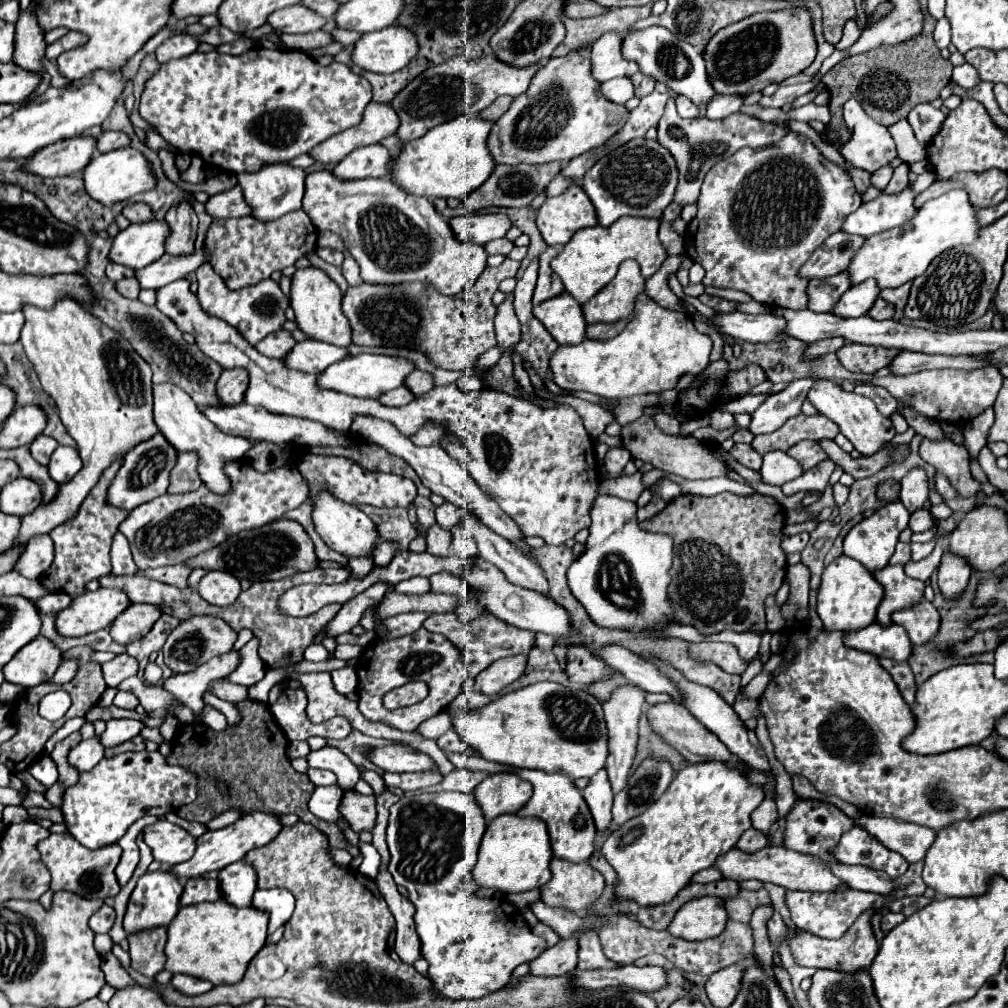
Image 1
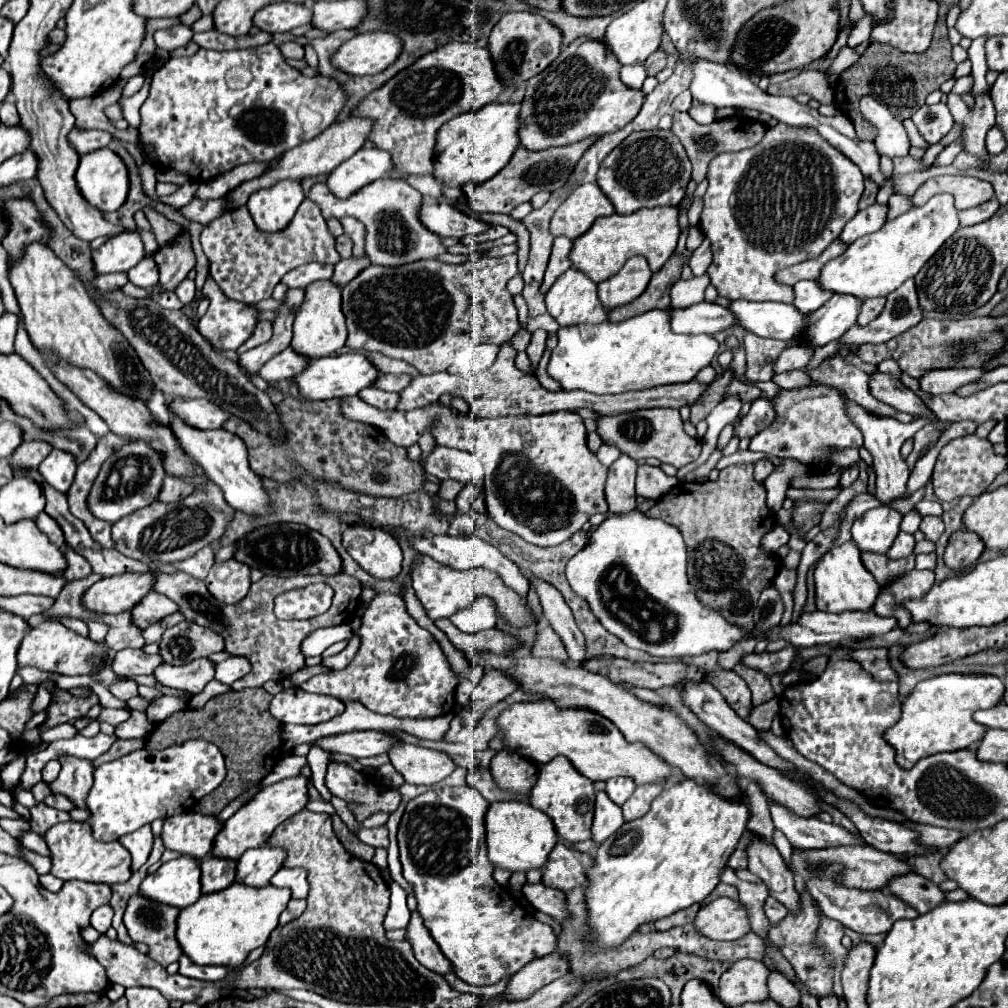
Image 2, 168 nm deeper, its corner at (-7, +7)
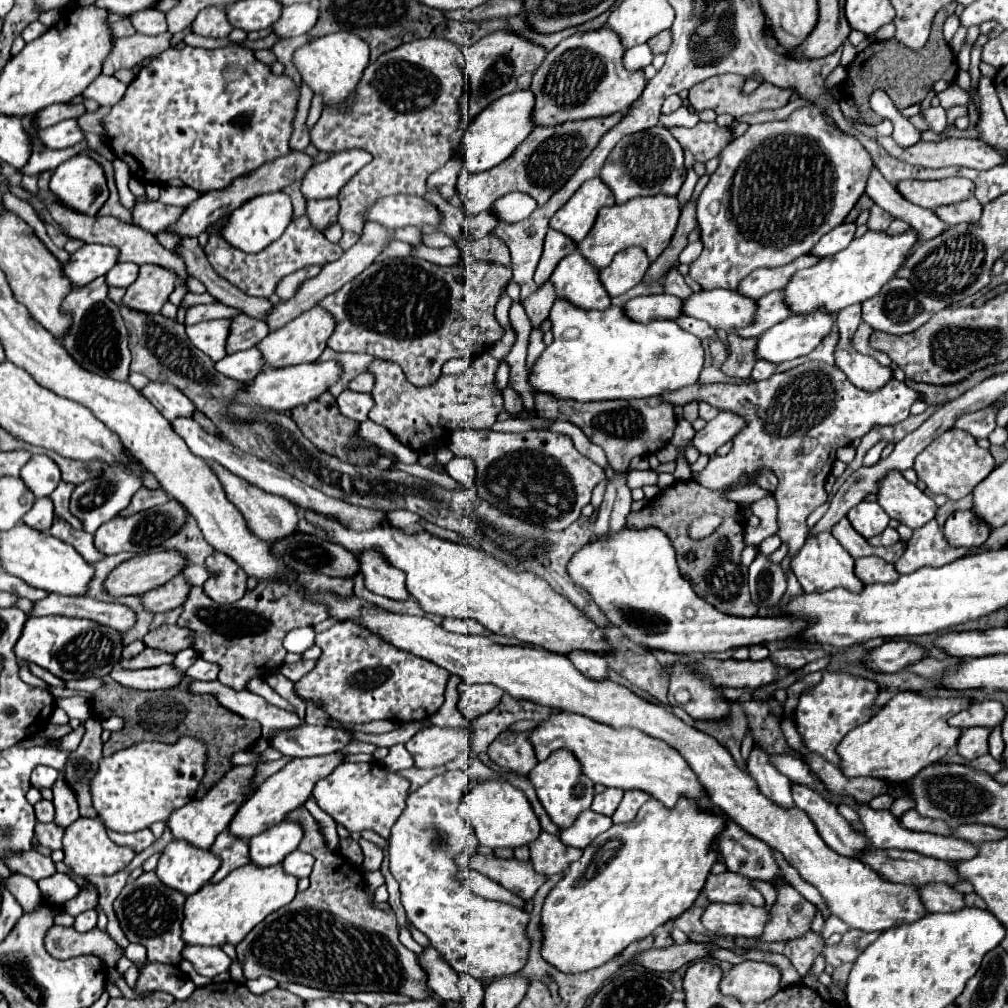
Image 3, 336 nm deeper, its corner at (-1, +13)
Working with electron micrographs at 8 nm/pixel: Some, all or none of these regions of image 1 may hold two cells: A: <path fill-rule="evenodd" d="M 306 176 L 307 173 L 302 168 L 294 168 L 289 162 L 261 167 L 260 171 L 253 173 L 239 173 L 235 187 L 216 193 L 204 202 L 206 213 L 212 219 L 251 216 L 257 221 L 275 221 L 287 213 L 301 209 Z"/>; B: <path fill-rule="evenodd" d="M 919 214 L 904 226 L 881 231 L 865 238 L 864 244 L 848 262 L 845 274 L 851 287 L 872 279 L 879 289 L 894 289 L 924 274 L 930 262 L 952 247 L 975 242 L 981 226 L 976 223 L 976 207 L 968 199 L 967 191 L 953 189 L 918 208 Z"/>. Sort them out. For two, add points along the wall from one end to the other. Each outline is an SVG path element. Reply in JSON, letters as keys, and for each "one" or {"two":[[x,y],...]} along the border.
{"A":{"two":[[238,183],[243,193],[244,201],[249,206],[250,215]]},"B":"one"}

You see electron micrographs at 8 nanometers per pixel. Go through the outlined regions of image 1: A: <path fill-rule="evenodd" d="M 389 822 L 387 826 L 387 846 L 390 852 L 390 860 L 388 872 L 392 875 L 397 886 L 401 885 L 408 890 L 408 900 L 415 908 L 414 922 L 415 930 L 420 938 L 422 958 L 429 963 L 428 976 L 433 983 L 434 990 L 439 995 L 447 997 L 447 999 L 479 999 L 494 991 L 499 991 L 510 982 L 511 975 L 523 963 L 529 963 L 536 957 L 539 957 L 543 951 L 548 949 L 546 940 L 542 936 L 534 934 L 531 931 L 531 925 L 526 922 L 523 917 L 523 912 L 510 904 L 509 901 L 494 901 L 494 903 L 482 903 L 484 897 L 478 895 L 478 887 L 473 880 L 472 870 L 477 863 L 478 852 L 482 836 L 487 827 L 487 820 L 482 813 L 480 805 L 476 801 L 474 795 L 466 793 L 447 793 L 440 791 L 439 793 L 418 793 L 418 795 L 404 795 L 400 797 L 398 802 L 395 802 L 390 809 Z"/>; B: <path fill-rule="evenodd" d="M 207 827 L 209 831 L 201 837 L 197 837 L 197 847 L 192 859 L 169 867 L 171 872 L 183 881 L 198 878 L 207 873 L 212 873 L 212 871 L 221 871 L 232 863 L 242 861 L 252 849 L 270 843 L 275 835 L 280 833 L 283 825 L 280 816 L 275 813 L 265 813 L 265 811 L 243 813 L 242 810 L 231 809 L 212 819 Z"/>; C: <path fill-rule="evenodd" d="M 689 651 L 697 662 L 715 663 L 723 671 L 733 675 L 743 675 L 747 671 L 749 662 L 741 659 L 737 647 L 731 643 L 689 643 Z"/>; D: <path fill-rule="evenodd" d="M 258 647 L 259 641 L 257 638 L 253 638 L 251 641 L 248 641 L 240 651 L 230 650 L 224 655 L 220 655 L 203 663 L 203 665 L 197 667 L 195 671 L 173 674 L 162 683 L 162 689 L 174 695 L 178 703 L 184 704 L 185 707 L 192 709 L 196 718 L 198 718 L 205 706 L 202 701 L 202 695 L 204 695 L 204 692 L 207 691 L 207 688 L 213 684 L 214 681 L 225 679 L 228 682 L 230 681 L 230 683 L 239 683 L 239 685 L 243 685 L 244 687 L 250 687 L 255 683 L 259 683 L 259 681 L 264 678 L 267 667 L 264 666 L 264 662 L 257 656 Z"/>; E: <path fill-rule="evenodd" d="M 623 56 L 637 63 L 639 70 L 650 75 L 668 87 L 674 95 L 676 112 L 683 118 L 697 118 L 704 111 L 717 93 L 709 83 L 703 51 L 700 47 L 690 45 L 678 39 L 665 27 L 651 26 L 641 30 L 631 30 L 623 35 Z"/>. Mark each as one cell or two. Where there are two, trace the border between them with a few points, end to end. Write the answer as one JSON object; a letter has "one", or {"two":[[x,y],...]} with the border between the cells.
{"A":"one","B":{"two":[[243,814],[226,826],[209,830]]},"C":"one","D":{"two":[[237,651],[237,664],[231,673],[224,678]]},"E":{"two":[[674,95],[683,94],[699,111]]}}

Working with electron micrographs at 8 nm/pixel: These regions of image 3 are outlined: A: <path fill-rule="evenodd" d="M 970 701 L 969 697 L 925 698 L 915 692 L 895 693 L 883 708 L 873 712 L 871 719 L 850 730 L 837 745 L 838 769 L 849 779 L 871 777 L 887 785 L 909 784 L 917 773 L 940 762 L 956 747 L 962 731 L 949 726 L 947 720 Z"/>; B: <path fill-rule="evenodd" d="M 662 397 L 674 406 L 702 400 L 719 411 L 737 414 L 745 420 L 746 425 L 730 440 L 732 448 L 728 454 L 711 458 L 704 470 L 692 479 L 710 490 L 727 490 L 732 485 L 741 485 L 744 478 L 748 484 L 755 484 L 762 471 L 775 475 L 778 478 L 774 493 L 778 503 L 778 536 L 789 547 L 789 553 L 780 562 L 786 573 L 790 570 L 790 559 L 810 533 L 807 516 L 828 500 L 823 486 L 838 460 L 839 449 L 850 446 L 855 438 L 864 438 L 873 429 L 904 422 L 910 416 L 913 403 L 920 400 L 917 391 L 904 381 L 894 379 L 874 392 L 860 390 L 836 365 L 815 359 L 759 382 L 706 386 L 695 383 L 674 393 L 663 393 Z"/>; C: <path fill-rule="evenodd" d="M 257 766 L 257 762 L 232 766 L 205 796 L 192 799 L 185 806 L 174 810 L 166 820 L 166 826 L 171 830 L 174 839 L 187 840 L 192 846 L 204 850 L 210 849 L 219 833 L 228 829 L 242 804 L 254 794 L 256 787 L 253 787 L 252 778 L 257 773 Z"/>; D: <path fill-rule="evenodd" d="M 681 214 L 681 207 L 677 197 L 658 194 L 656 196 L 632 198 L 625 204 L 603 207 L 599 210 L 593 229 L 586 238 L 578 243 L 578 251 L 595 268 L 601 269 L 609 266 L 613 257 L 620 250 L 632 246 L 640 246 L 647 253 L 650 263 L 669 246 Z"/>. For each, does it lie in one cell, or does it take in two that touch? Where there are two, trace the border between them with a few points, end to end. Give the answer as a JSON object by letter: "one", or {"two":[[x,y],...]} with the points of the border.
{"A":"one","B":"one","C":"one","D":"one"}

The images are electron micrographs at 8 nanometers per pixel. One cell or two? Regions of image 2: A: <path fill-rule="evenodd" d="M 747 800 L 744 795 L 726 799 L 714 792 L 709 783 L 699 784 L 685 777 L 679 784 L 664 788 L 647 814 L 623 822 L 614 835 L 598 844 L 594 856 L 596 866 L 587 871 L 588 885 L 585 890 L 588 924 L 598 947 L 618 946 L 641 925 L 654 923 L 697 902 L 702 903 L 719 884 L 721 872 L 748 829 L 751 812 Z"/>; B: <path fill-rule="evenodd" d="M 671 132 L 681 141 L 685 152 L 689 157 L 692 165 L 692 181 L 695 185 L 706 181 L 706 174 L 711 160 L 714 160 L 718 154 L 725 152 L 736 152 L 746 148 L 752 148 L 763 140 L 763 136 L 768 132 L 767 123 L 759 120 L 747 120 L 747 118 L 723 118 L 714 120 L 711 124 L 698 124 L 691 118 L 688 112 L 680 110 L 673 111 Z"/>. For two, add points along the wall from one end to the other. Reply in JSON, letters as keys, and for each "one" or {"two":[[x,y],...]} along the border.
{"A":"one","B":"one"}

